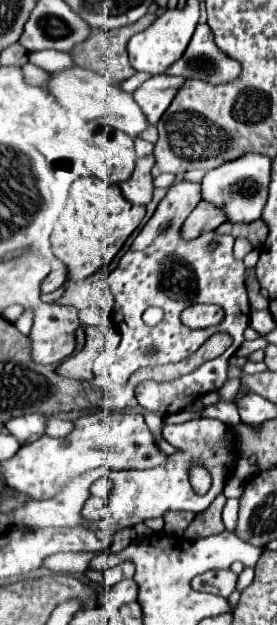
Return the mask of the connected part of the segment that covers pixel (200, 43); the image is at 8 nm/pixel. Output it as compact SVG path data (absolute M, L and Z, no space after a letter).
M198 25L188 49L180 57L180 61L172 63L166 75L182 75L186 79L196 77L210 83L226 83L236 79L240 73L240 63L220 53L214 45L214 35L208 25Z

